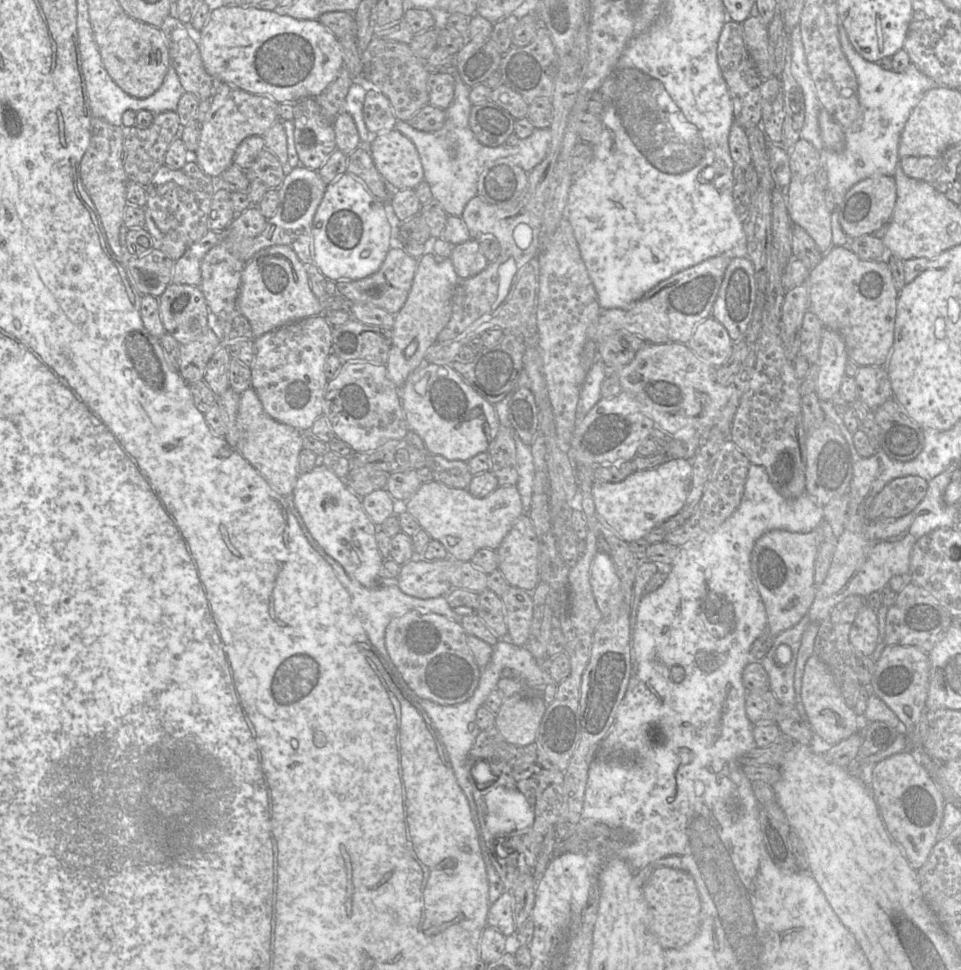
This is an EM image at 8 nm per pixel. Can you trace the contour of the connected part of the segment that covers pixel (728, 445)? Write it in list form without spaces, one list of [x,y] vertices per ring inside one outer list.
[[[727,439],[717,453],[703,495],[693,515],[679,528],[667,532],[665,542],[680,547],[702,533],[715,531],[740,505],[750,464],[748,458],[740,451],[735,443]]]

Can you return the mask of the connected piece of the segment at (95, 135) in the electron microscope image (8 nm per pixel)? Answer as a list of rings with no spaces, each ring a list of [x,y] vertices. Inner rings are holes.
[[[91,118],[91,138],[89,146],[80,162],[80,177],[98,213],[108,245],[113,254],[121,259],[124,256],[120,244],[120,229],[124,223],[126,184],[129,181],[124,170],[123,142],[126,129],[114,126],[103,119]]]

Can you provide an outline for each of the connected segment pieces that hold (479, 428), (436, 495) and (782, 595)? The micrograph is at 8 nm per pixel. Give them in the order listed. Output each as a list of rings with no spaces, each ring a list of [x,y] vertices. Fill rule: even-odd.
[[[423,362],[407,378],[400,389],[402,408],[409,430],[415,431],[424,441],[430,454],[437,454],[448,460],[468,461],[475,455],[488,451],[495,439],[500,422],[495,406],[468,385],[451,364]]]
[[[434,480],[422,483],[417,492],[399,506],[408,511],[432,539],[438,540],[447,550],[449,557],[455,561],[470,561],[474,554],[483,548],[497,550],[514,522],[524,513],[516,485],[498,486],[489,495],[477,498],[468,489],[452,488]]]
[[[821,524],[809,533],[774,529],[759,537],[750,559],[751,571],[767,614],[767,628],[774,636],[796,625],[809,611],[816,594],[814,570],[818,547],[822,540]]]

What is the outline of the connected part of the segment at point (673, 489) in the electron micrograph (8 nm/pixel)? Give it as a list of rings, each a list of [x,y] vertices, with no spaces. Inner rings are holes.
[[[669,458],[655,469],[634,471],[623,481],[594,482],[593,499],[597,515],[627,543],[636,541],[681,512],[692,481],[692,465],[681,458]]]

